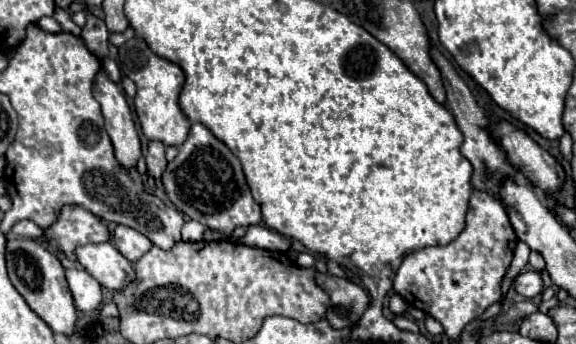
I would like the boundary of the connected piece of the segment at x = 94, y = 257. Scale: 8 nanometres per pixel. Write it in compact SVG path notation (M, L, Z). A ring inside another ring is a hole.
M110 242L80 246L76 248L76 256L88 274L112 292L122 292L136 280L132 264Z

